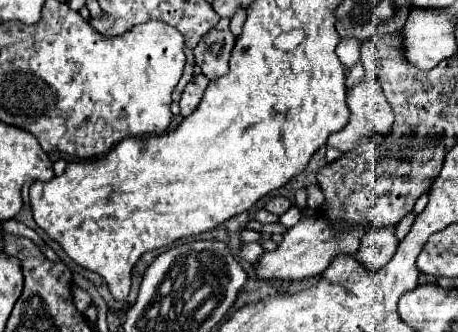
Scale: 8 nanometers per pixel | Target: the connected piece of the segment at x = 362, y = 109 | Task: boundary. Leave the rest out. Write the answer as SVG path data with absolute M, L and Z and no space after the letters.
M367 41L361 45L361 63L365 67L363 81L347 91L347 107L351 111L349 123L341 131L333 133L327 141L327 145L335 147L343 153L351 151L361 137L371 137L371 135L383 137L383 135L387 135L387 131L391 129L391 123L393 123L393 109L387 103L387 99L383 97L383 89L381 89L381 81L379 81L379 59L373 53L373 41Z

